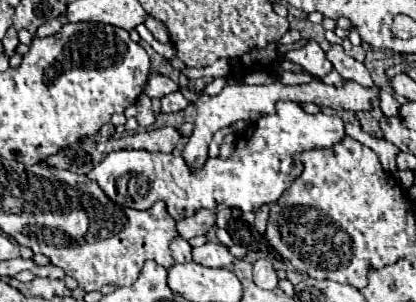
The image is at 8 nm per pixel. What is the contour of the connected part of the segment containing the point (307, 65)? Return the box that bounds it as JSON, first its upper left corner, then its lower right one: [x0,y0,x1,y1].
[285,41,331,79]

